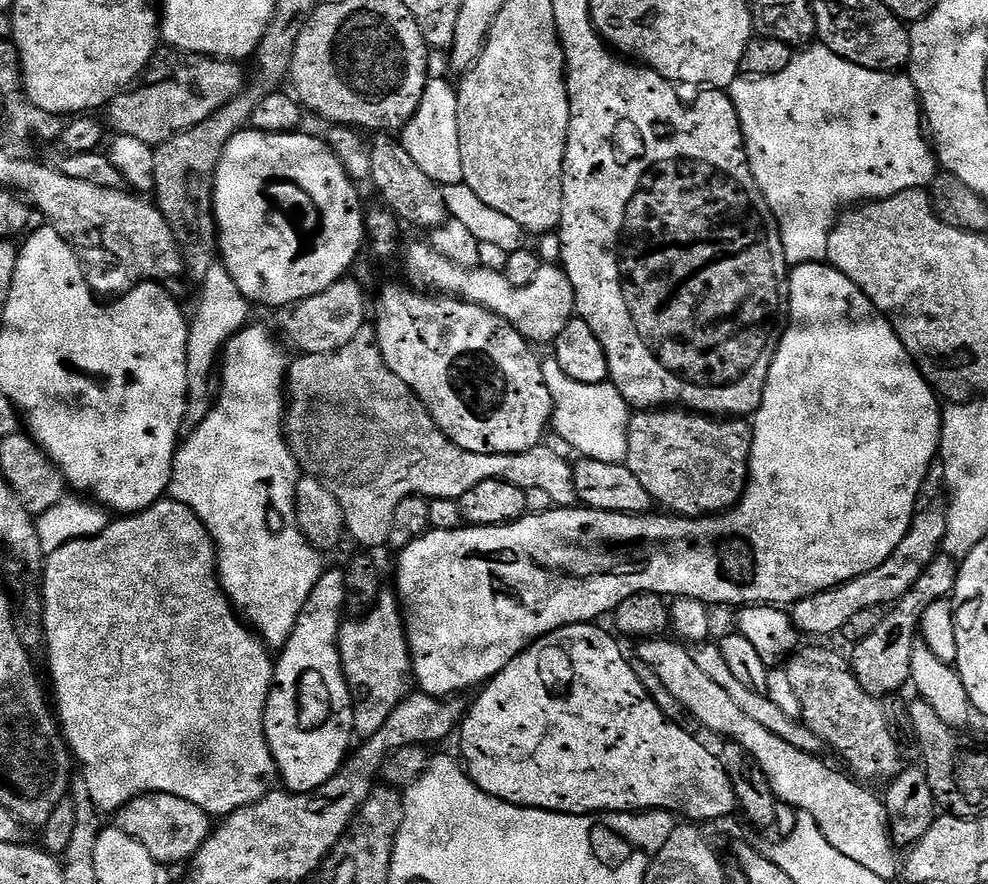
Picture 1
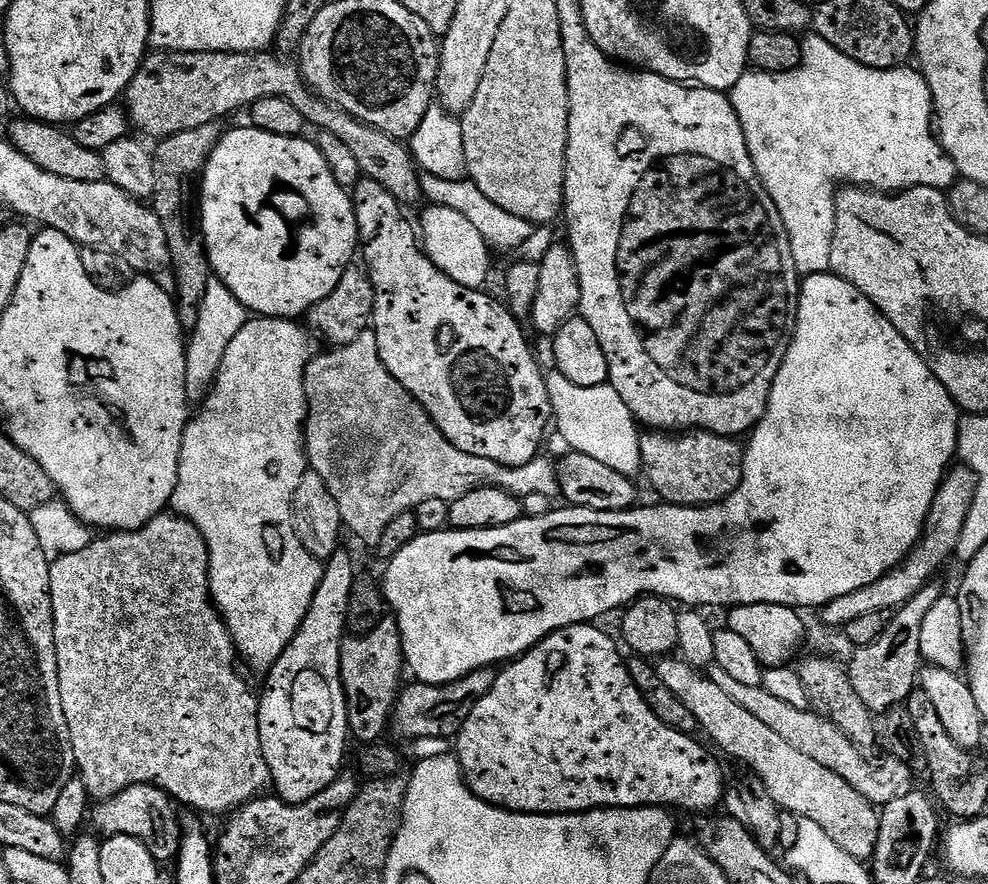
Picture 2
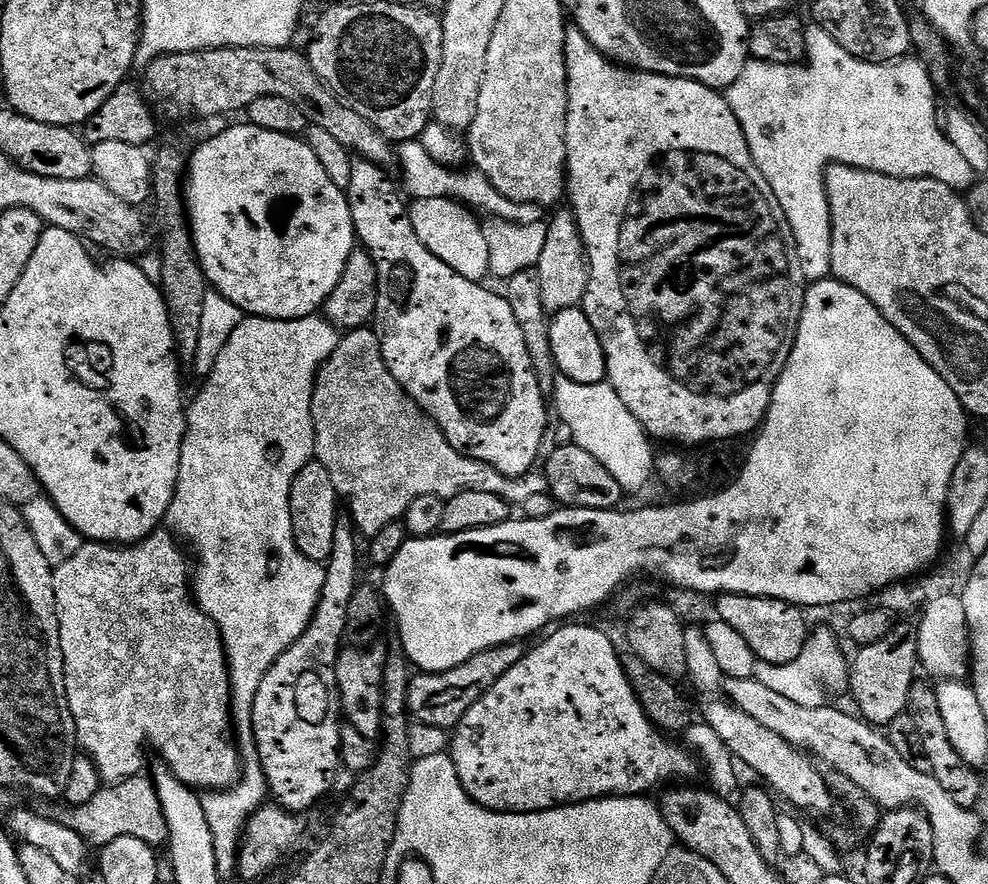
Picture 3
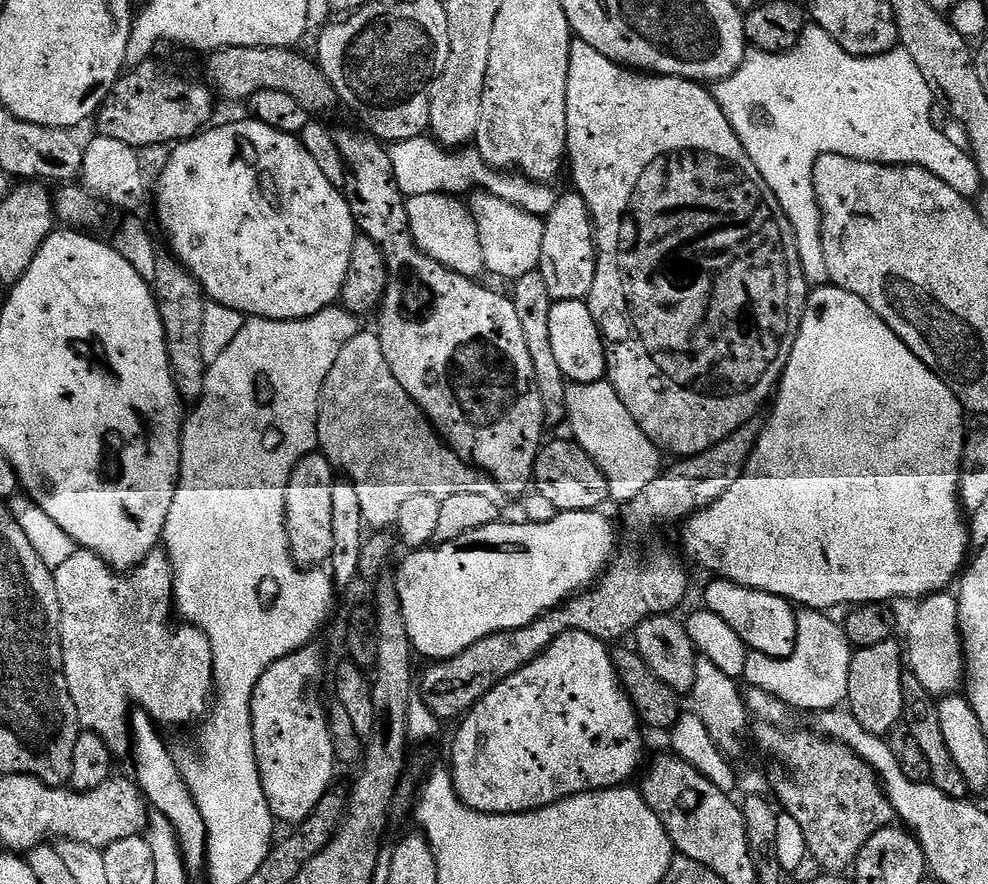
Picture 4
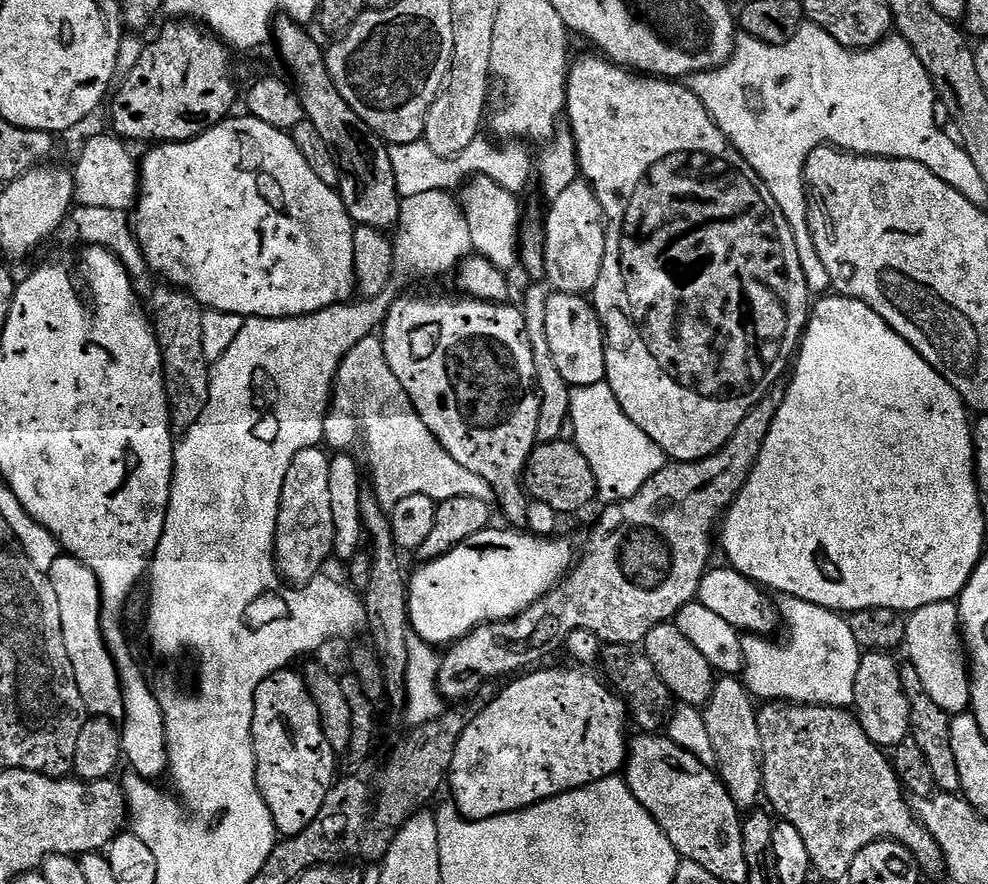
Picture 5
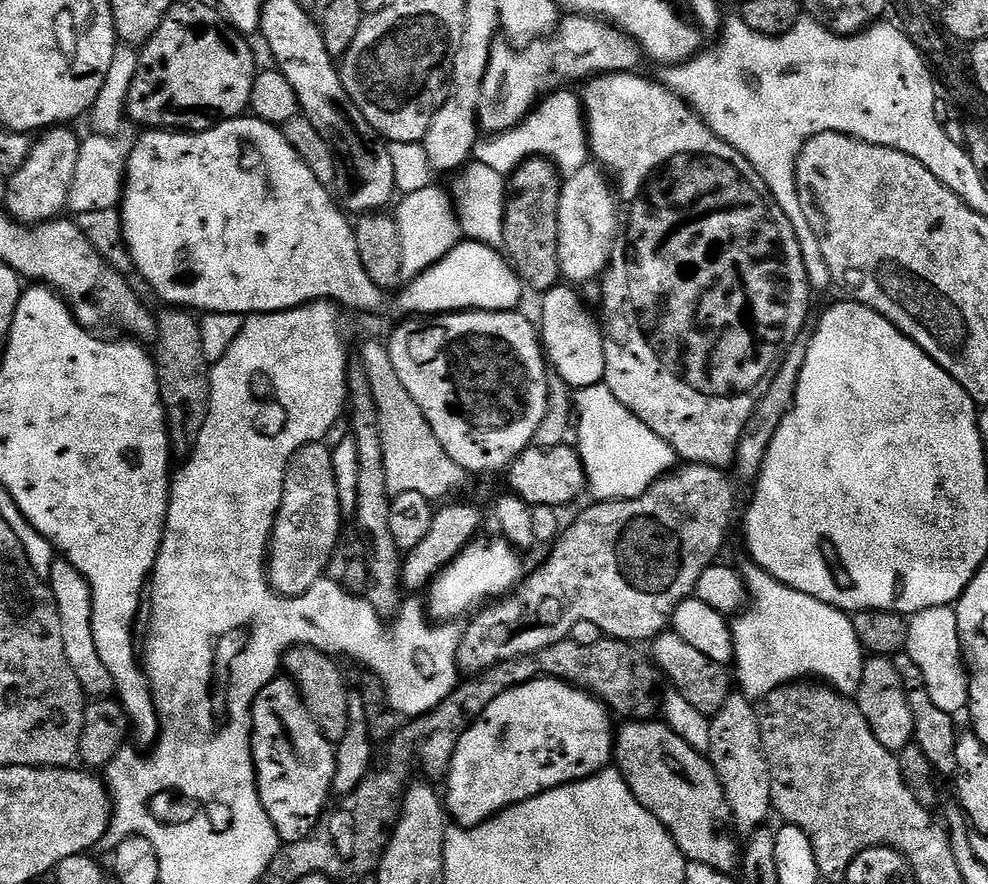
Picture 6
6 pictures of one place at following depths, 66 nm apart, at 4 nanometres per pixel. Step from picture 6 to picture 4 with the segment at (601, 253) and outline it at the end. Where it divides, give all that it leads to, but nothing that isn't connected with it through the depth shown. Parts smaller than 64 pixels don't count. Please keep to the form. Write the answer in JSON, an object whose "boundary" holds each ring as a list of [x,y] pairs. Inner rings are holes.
{"boundary":[[[574,190],[557,199],[554,210],[543,217],[545,234],[542,236],[542,252],[538,271],[545,279],[553,301],[584,300],[594,286],[596,273],[596,241],[592,216],[586,202]]]}

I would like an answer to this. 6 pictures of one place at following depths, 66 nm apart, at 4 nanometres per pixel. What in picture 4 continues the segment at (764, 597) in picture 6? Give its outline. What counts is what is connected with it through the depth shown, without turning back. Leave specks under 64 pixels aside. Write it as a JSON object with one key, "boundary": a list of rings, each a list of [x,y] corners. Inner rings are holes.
{"boundary":[[[804,610],[797,615],[798,638],[790,658],[775,660],[766,654],[749,651],[745,681],[753,688],[766,690],[774,698],[788,705],[789,709],[801,708],[804,712],[819,714],[839,709],[848,698],[850,662],[854,651],[843,627],[831,620],[831,615],[820,610]]]}

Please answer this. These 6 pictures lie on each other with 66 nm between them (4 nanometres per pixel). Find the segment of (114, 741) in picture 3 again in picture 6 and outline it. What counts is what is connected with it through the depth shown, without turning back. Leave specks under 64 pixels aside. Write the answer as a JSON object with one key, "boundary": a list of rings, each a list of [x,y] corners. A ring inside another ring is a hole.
{"boundary":[[[63,558],[53,559],[52,572],[46,580],[52,589],[52,597],[56,600],[58,614],[62,618],[62,642],[66,642],[66,658],[70,658],[74,674],[78,674],[78,682],[89,697],[107,697],[112,692],[112,679],[106,674],[106,666],[102,666],[102,658],[98,658],[98,650],[94,646],[92,591],[88,589],[88,583]]]}

